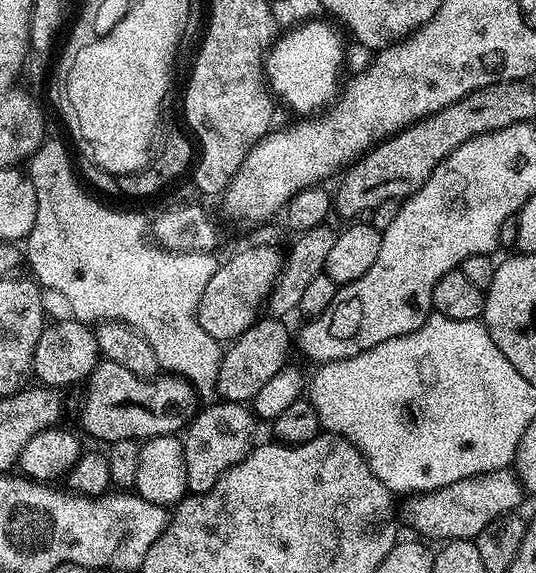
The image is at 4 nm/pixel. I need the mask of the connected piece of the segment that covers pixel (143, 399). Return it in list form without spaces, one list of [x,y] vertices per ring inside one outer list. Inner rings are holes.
[[[101,359],[86,381],[88,393],[80,420],[96,440],[113,444],[119,440],[143,442],[156,436],[170,436],[188,427],[198,411],[196,389],[175,374],[157,374],[141,378],[130,374],[126,366]]]

